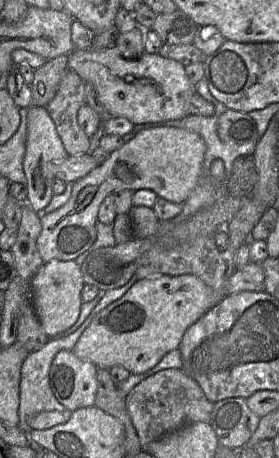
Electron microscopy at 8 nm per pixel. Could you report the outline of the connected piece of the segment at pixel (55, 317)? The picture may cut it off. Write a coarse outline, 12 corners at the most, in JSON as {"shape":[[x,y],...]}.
{"shape":[[75,260],[44,262],[29,296],[48,336],[75,325],[83,302]]}

